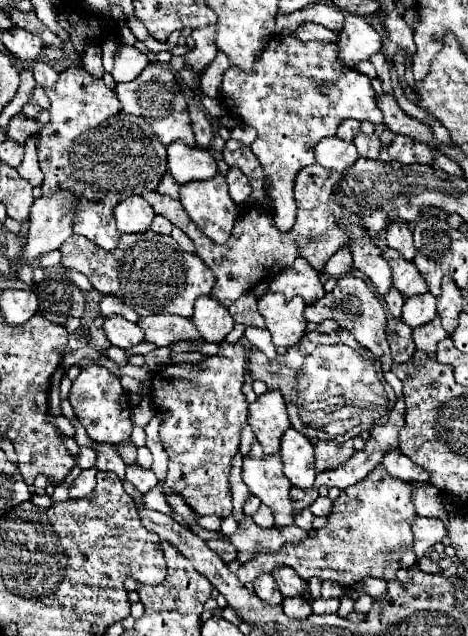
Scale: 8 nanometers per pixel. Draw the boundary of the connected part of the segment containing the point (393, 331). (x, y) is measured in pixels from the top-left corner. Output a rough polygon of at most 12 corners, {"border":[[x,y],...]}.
{"border":[[391,317],[387,341],[395,363],[415,353],[411,327]]}

